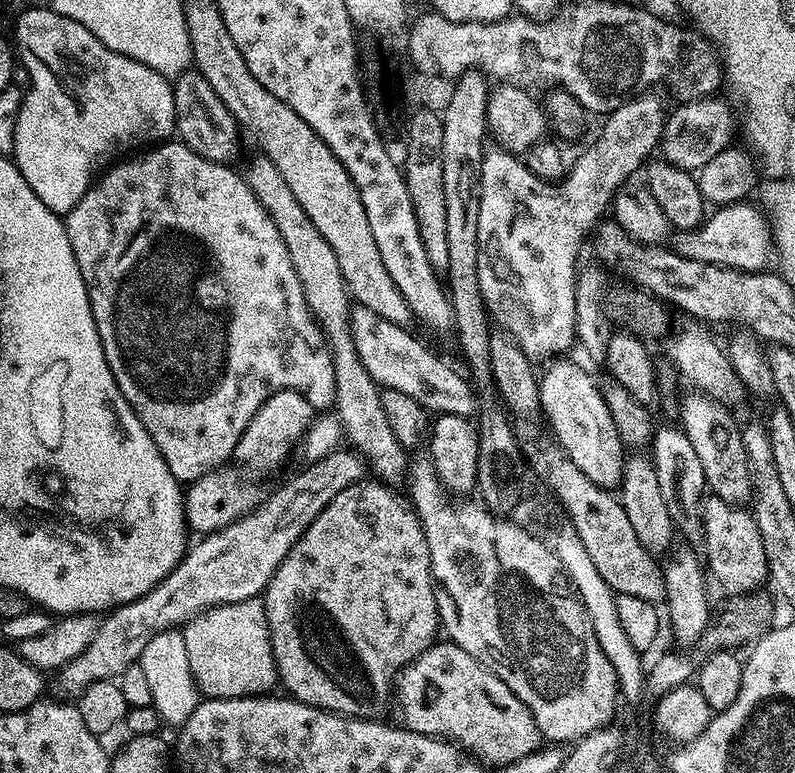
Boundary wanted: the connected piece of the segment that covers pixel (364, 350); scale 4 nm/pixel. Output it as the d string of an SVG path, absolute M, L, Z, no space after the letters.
M359 306L351 309L350 319L358 358L381 389L402 390L402 394L410 394L414 402L432 414L469 418L477 415L478 396L473 385L467 379L464 381L450 365L439 360L418 337L411 336L405 325L392 324L374 314L374 310Z

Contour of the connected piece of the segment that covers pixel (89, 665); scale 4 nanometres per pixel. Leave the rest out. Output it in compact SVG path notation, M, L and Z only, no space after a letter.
M348 446L337 448L336 451L326 454L326 458L311 461L307 467L305 472L298 473L293 480L286 481L281 488L270 493L268 500L263 499L247 516L243 516L222 530L207 533L203 538L197 539L200 541L197 544L195 541L189 547L175 570L162 582L158 582L158 586L154 586L147 594L139 596L137 600L131 600L129 604L111 609L99 621L88 649L59 669L60 688L65 692L63 695L76 698L95 680L116 680L128 667L139 661L142 650L146 650L146 642L150 642L150 638L154 638L159 632L179 629L195 618L199 612L205 612L207 608L257 599L270 582L274 570L278 570L282 558L290 554L294 542L302 538L310 522L314 522L314 518L318 518L318 514L326 510L326 506L339 492L361 483L370 472L364 457Z

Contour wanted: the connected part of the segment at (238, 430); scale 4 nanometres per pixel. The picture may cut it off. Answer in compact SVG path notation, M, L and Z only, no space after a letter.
M183 142L172 143L157 143L149 147L152 149L145 156L133 155L128 158L133 160L128 160L125 164L113 163L93 183L88 193L66 213L64 229L68 232L78 270L82 274L82 282L88 291L90 310L94 314L106 362L126 402L130 402L134 414L142 422L146 434L154 438L158 454L166 458L170 474L174 474L181 485L187 486L207 472L227 465L235 457L238 442L246 426L250 426L250 418L258 414L262 402L270 399L275 392L297 392L302 394L302 398L306 398L306 402L312 404L313 409L328 410L333 407L336 387L328 341L308 308L302 282L298 282L298 270L294 270L294 262L290 262L290 250L286 250L286 242L282 242L278 226L274 226L270 214L266 214L262 202L258 202L258 198L250 190L247 179L241 173L239 176L228 164L202 158Z

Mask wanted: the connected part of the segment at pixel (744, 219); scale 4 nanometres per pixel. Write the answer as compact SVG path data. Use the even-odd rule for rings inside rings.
M752 202L726 204L715 209L697 230L686 230L680 248L691 260L704 260L708 264L721 264L737 272L766 272L777 259L776 242L772 238L769 217L763 216Z

